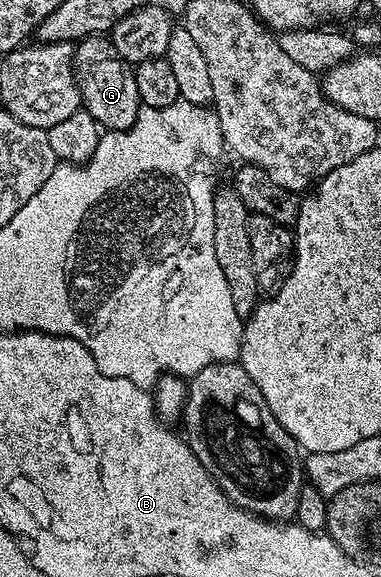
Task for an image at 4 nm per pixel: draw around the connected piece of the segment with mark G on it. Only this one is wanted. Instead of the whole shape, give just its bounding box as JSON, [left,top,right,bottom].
[74,35,140,132]

